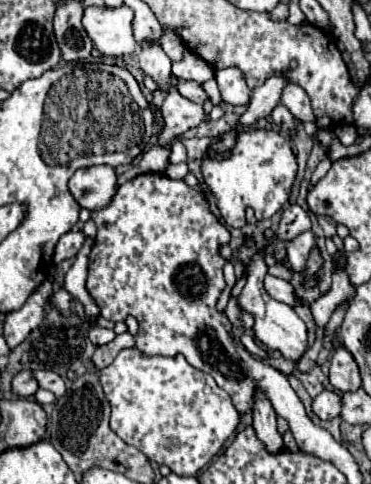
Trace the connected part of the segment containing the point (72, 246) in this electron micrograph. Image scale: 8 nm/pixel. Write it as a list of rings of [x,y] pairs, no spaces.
[[[69,230],[67,234],[63,234],[55,246],[55,256],[53,256],[55,264],[59,264],[65,258],[73,258],[83,246],[83,240],[85,240],[85,234],[79,230]]]

